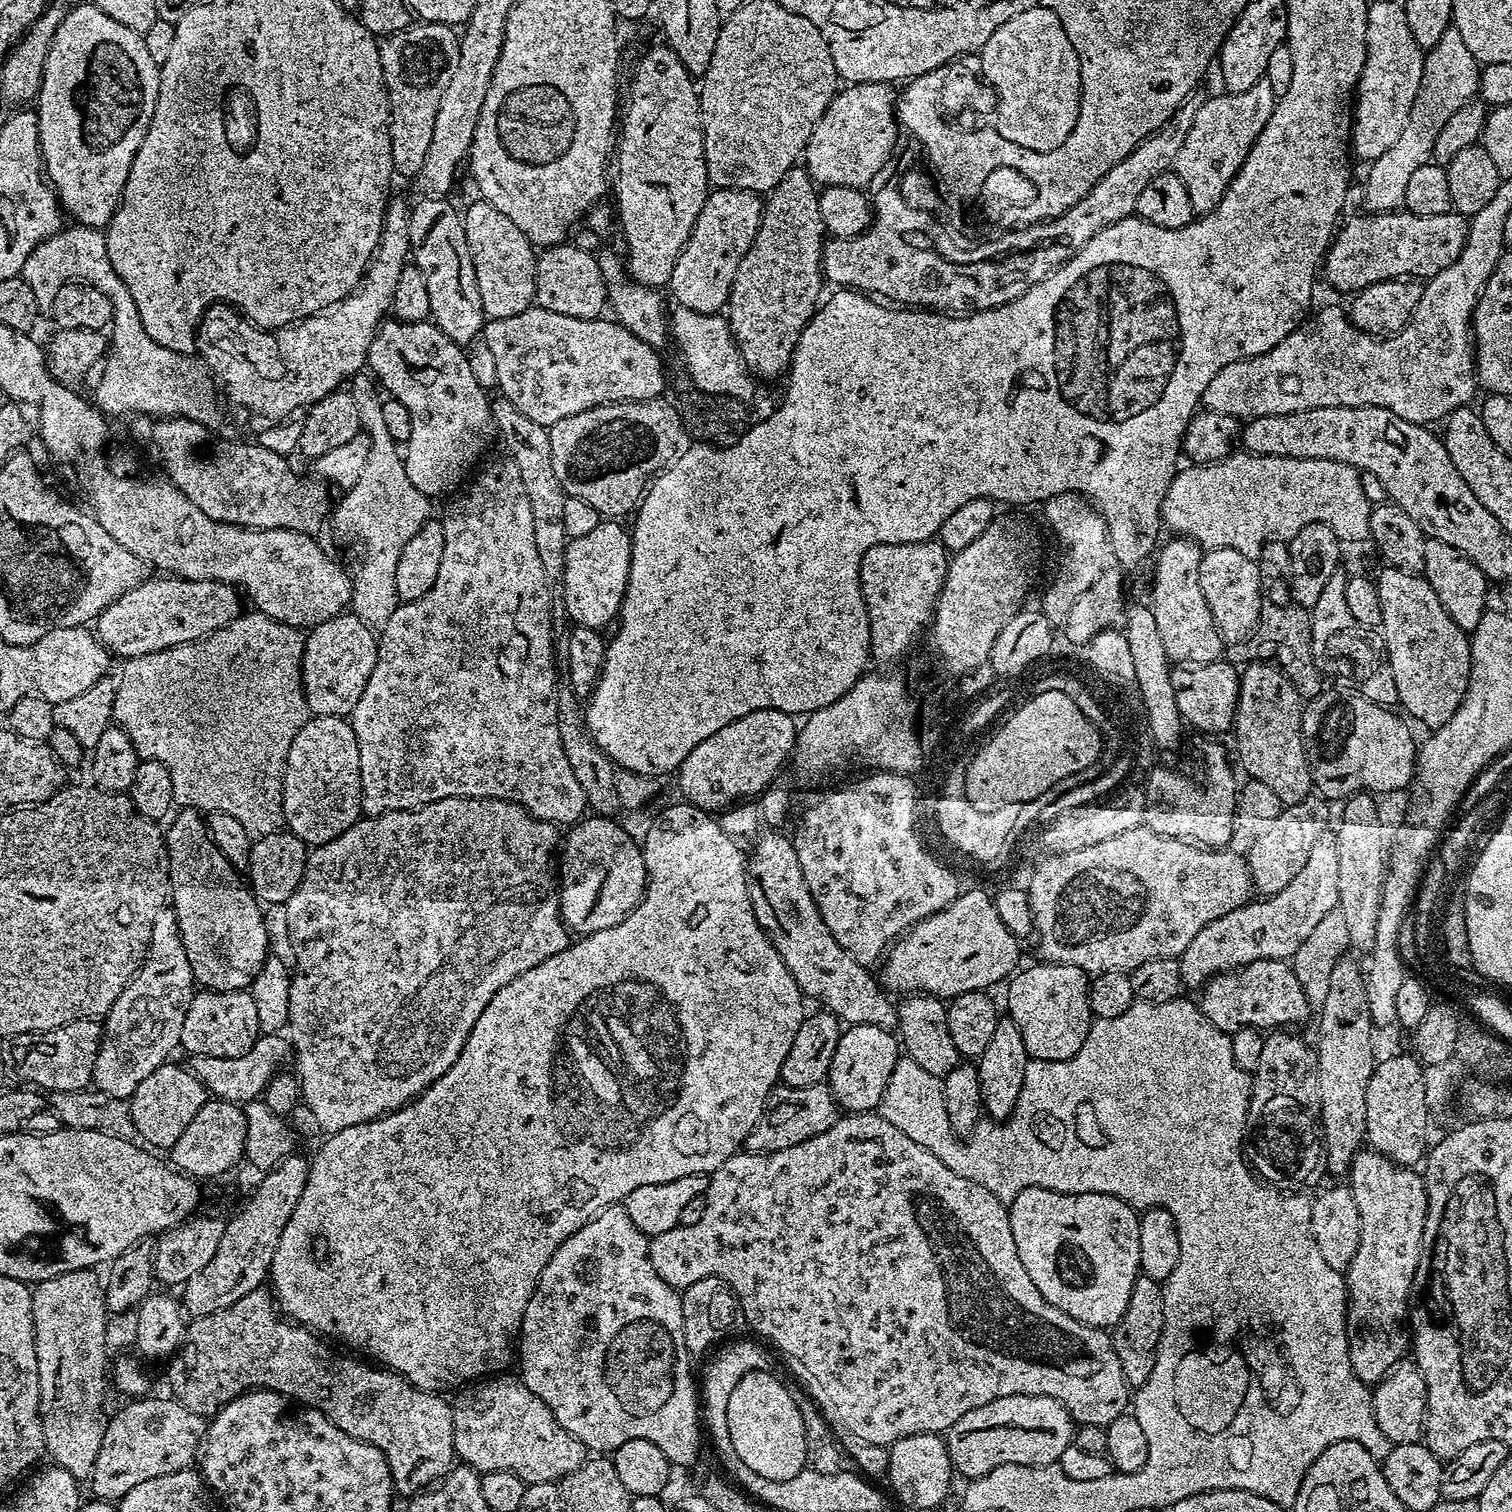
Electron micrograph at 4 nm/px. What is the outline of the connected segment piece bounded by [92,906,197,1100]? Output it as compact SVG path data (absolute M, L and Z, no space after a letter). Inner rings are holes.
M171 906L158 910L158 919L150 934L148 953L134 978L118 994L118 1002L102 1020L98 1058L94 1062L92 1084L95 1091L105 1092L119 1100L128 1100L145 1078L158 1066L169 1063L172 1051L180 1048L182 1022L197 987L186 958L186 946L178 926L176 911Z

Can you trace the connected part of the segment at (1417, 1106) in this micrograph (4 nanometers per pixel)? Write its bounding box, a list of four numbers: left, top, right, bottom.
[1366,1055,1430,1166]

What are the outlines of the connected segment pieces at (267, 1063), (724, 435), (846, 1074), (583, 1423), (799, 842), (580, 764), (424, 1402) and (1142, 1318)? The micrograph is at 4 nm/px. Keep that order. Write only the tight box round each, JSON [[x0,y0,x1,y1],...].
[[190,1034,294,1106],[663,346,751,448],[826,1024,902,1113],[518,1203,702,1465],[791,770,962,966],[558,683,621,817],[168,1286,458,1498],[1111,1274,1164,1389]]

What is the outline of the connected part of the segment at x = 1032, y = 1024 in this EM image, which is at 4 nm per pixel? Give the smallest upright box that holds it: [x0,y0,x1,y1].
[1007,963,1094,1059]

